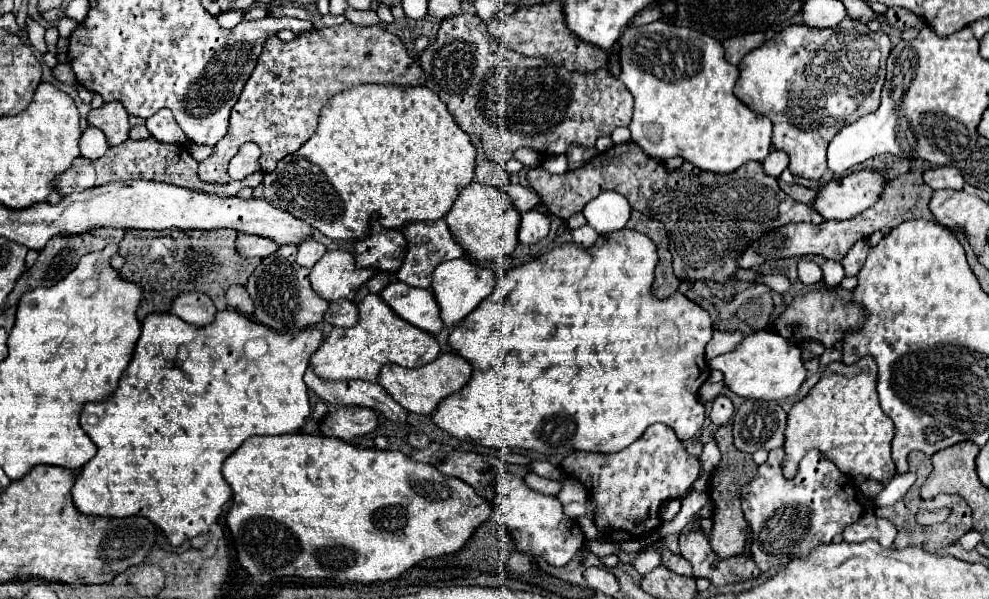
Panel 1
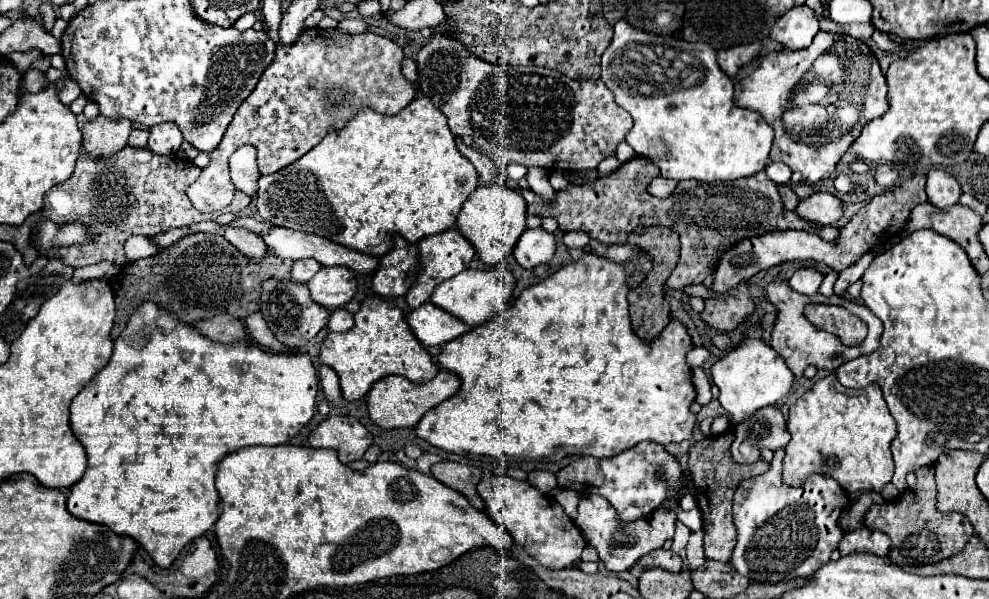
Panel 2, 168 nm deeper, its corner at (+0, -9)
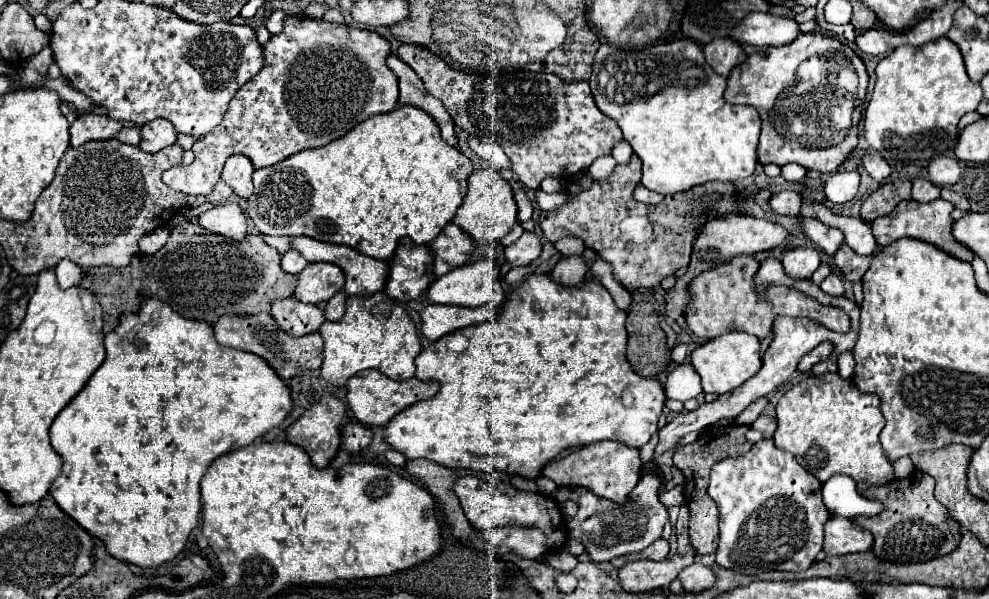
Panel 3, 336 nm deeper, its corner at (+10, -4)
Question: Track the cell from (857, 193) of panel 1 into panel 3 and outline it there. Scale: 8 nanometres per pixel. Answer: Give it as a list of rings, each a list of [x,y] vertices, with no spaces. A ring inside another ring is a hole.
[[[785,190],[785,192],[773,194],[773,198],[771,198],[769,204],[771,204],[773,212],[777,212],[777,214],[783,214],[783,216],[799,216],[801,214],[801,208],[803,208],[803,196],[799,192]]]

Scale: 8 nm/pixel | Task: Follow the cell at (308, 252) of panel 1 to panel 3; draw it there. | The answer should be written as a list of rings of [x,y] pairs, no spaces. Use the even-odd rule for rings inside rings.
[[[289,250],[289,252],[285,252],[285,254],[283,254],[281,268],[283,268],[285,272],[289,272],[289,274],[299,274],[305,266],[307,266],[307,260],[305,260],[299,252]]]

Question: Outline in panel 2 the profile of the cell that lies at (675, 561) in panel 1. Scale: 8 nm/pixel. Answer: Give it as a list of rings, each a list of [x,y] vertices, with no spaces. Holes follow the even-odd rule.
[[[657,549],[657,551],[641,557],[635,565],[641,565],[641,567],[661,567],[665,571],[677,573],[677,571],[681,571],[681,557],[677,553],[673,553],[673,551]]]

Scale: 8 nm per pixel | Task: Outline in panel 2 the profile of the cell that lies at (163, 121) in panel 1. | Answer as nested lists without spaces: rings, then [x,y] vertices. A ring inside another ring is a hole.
[[[159,123],[151,127],[149,149],[159,155],[173,155],[179,151],[183,135],[175,123]]]

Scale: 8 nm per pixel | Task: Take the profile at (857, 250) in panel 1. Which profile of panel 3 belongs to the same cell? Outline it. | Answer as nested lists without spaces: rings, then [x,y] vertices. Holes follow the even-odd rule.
[[[831,272],[823,282],[821,282],[821,290],[831,294],[831,296],[841,296],[843,294],[843,280],[837,272]]]

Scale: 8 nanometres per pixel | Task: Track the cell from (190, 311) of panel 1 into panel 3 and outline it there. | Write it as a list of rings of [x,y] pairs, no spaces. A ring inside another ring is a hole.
[[[261,312],[257,316],[247,316],[247,318],[225,314],[223,318],[219,318],[213,324],[213,330],[215,330],[215,340],[221,346],[229,346],[235,350],[243,350],[243,352],[261,356],[263,360],[269,362],[269,366],[275,368],[275,372],[283,380],[293,378],[299,370],[317,370],[323,364],[323,338],[319,332],[311,332],[311,334],[293,338],[293,336],[285,334],[283,330],[279,330],[279,326],[273,322],[273,318],[267,312]]]

